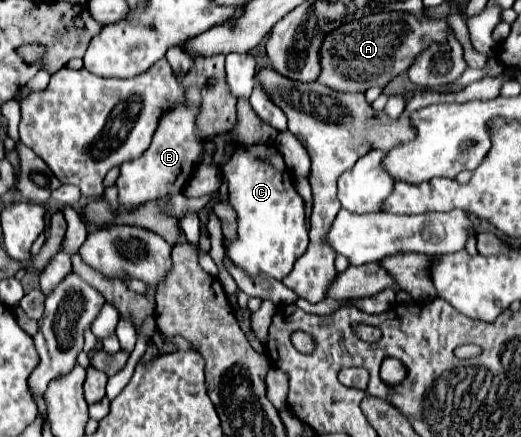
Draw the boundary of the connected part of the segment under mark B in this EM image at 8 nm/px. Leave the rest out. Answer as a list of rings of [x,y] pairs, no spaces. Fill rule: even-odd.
[[[197,89],[185,91],[189,107],[171,109],[163,115],[159,121],[159,127],[153,135],[153,141],[149,149],[135,161],[127,161],[119,167],[117,177],[117,191],[119,191],[119,203],[123,209],[133,211],[139,205],[159,199],[163,195],[181,193],[185,189],[185,183],[189,181],[195,167],[201,163],[203,155],[203,141],[197,137],[197,125],[195,125],[195,113],[199,111],[199,93]]]

